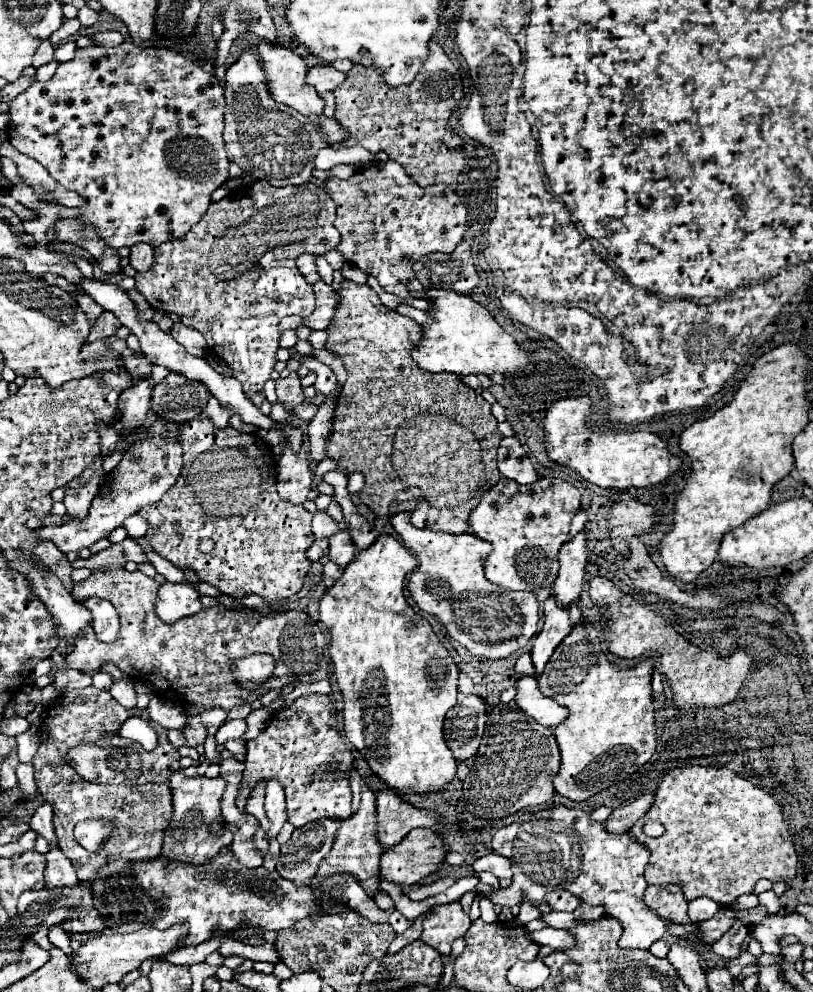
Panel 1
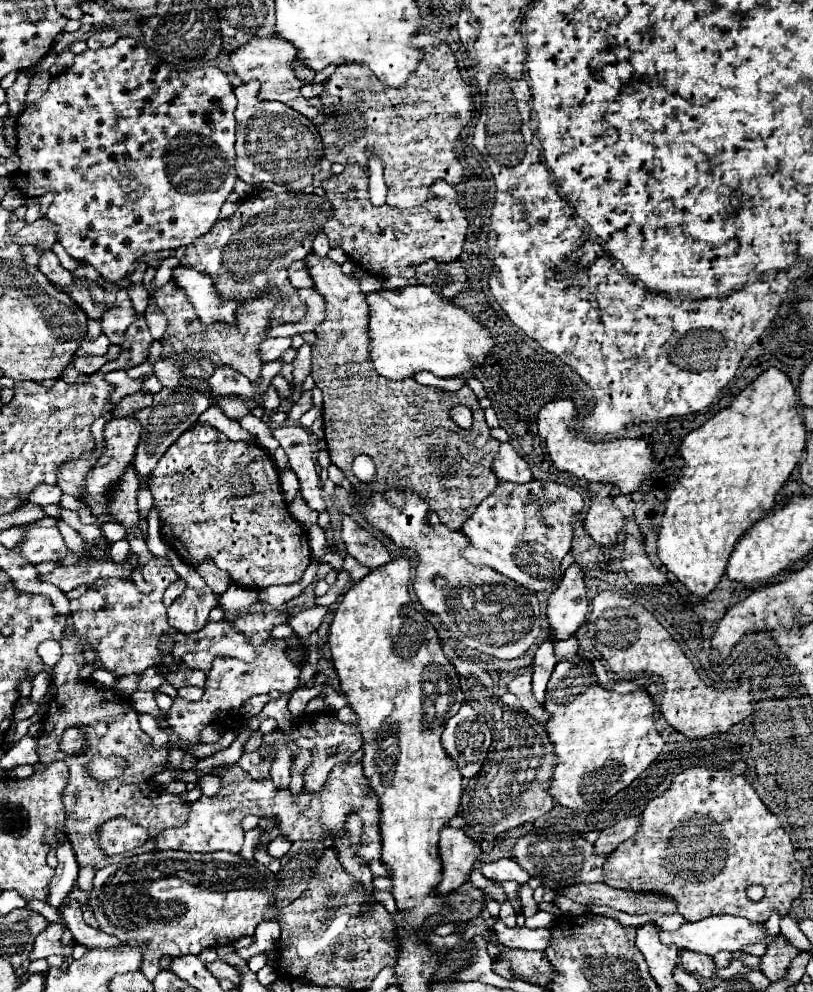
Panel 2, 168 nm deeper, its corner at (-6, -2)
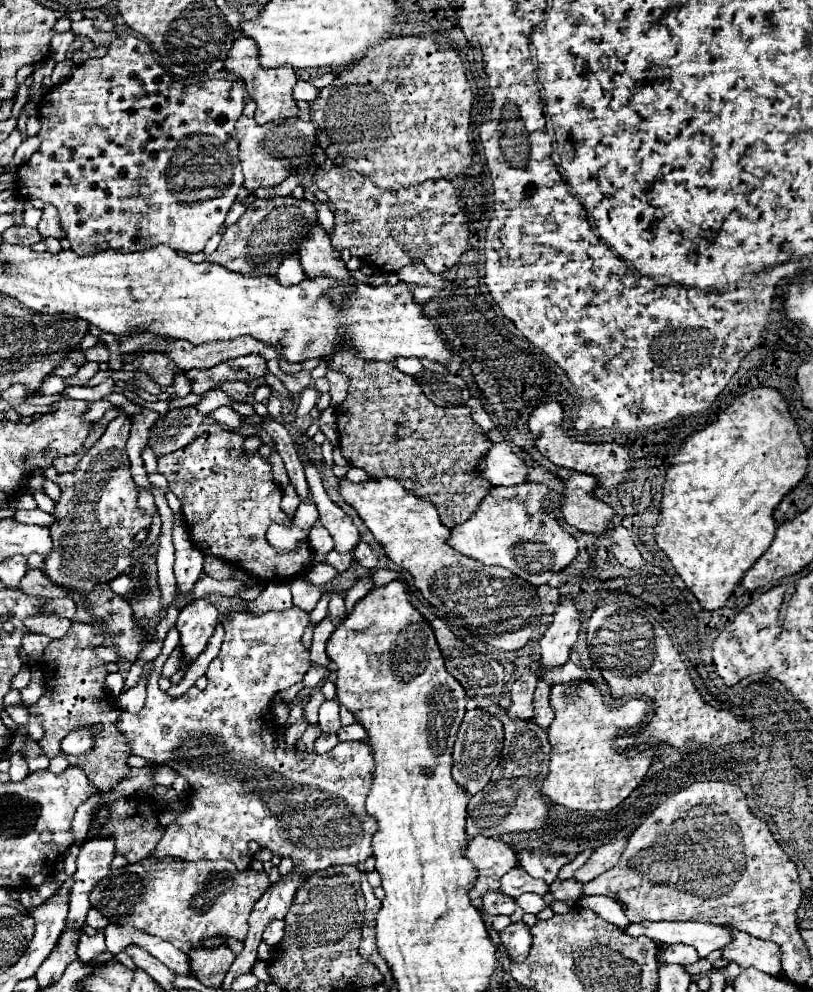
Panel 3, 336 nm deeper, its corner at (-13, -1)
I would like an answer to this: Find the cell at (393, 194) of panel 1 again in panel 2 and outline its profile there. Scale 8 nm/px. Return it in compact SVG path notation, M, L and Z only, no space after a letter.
M348 164L342 174L322 182L326 200L332 204L332 218L324 224L324 232L332 248L342 248L350 260L376 276L412 278L414 266L434 258L438 262L456 260L462 252L462 244L468 230L464 210L458 206L454 186L445 180L437 180L431 188L431 196L418 208L392 208L388 204L374 206L368 200L368 170L358 164Z

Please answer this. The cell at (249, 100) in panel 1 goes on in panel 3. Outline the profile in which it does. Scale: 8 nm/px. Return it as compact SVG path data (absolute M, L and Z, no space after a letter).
M249 101L243 109L243 115L237 121L237 137L239 137L239 161L243 165L243 187L249 193L255 193L259 187L275 187L283 179L289 177L287 165L299 165L297 173L303 169L309 171L313 165L313 147L315 147L315 125L303 123L299 117L281 121L281 123L267 123L257 125L253 119L255 113L255 101Z

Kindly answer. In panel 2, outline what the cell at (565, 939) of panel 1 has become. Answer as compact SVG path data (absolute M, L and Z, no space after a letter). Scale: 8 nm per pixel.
M504 922L494 924L498 940L508 946L508 948L522 948L522 950L546 950L548 942L552 942L552 934L548 928L538 928L538 930L528 930L526 926L522 928L508 928Z

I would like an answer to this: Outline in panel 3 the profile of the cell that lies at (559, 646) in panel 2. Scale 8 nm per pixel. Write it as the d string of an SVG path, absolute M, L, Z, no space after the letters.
M539 671L521 675L513 687L511 687L511 705L507 709L507 717L511 721L523 721L533 717L533 691L537 687L537 675Z

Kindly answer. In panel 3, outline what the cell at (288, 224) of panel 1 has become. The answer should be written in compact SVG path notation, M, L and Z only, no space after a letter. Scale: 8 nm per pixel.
M273 197L273 199L255 199L243 217L227 227L219 247L207 257L207 261L223 265L235 273L251 273L251 275L271 275L279 269L283 255L279 251L295 251L303 237L309 233L313 223L317 221L317 213L311 201L293 199L293 197Z

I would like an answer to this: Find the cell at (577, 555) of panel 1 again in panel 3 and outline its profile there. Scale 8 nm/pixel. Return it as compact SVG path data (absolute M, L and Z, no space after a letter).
M563 599L557 605L553 623L541 637L541 663L545 669L563 667L569 661L569 649L577 641L581 627L581 611L573 601Z

